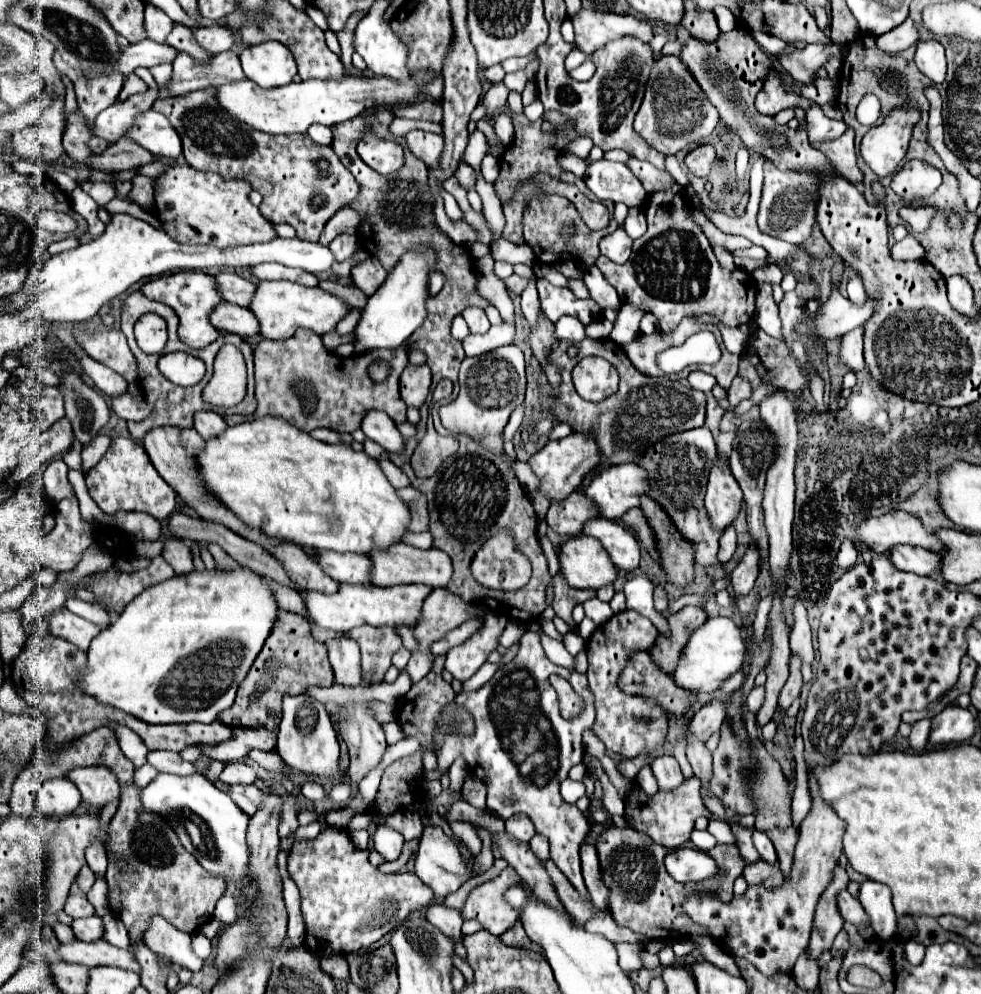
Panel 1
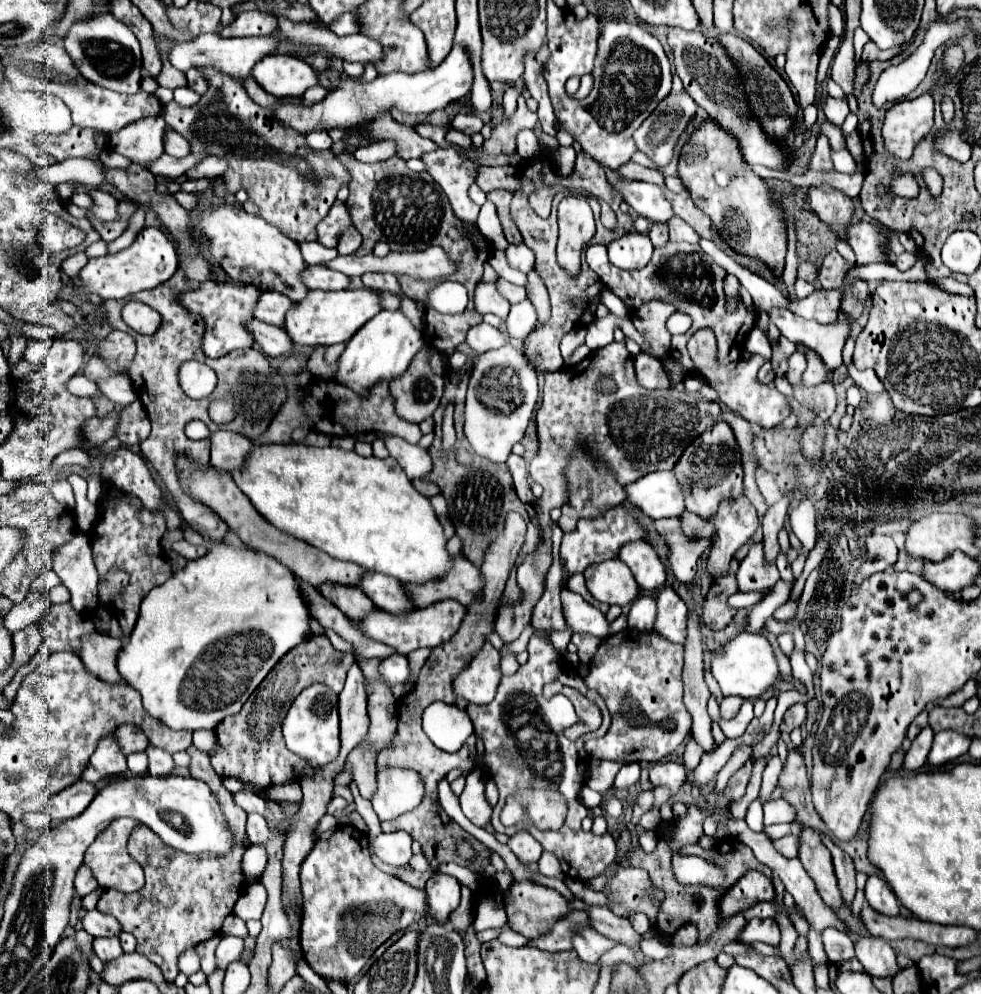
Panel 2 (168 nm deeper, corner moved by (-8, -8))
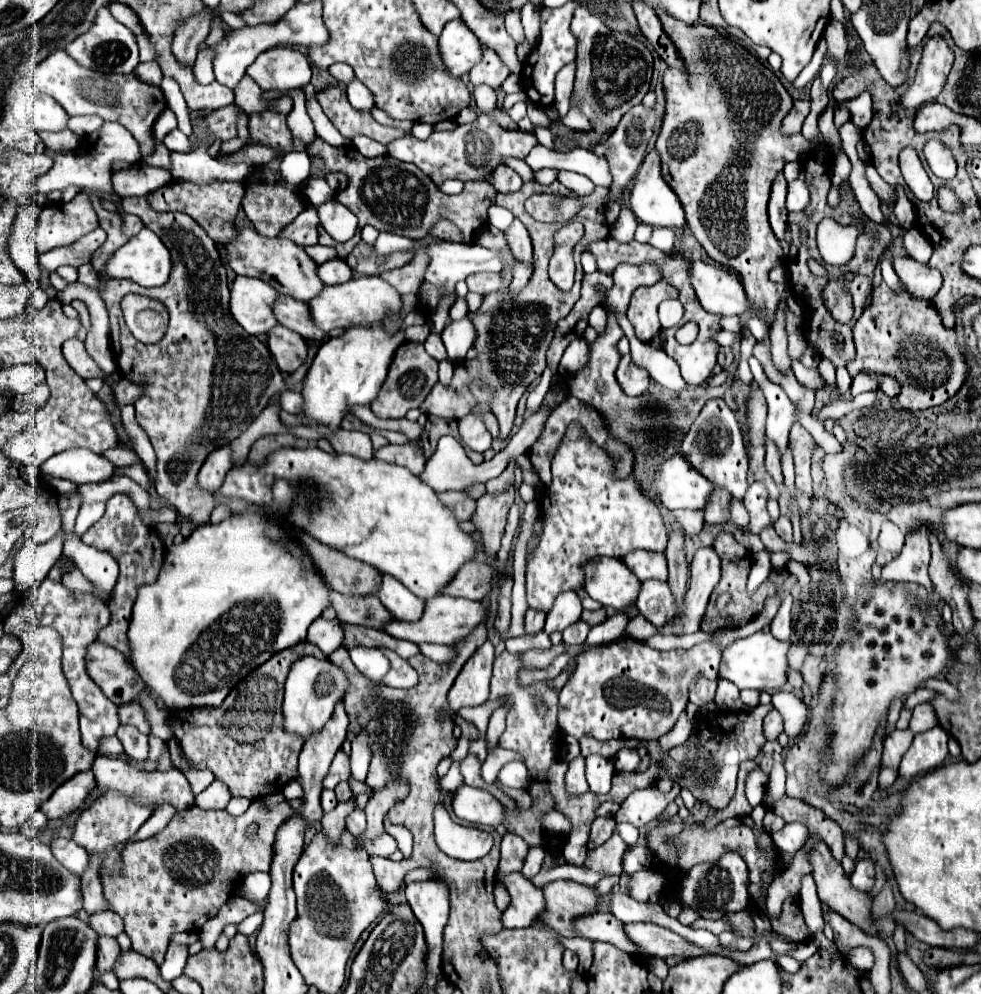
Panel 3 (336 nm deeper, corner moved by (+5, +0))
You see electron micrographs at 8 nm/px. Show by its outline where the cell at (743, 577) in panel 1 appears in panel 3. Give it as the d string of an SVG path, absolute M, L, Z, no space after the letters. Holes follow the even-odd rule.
M772 439L766 441L766 471L774 477L774 481L778 485L782 485L784 477L782 477L782 471L780 471L780 453L778 453L778 447Z

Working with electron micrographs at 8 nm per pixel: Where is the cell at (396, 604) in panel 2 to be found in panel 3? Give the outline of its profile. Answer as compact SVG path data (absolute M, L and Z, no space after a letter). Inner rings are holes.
M382 575L380 589L376 593L384 607L398 619L398 621L414 621L422 617L424 601L418 599L412 591L408 591L398 579L392 575Z

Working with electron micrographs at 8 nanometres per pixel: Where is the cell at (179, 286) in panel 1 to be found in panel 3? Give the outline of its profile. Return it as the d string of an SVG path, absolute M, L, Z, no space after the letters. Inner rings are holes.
M236 277L232 283L230 311L234 319L252 335L264 335L278 325L274 319L274 299L280 293L268 283L254 277Z

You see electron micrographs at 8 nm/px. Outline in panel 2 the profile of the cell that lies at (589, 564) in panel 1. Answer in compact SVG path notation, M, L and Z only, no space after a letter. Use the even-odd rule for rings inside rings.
M619 559L593 563L583 575L589 593L601 603L623 607L639 595L639 585L633 579L633 573Z

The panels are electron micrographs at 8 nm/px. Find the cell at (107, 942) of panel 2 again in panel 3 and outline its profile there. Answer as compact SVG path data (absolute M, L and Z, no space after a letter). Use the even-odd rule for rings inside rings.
M100 937L98 941L98 959L96 959L96 969L100 973L104 971L112 971L114 963L118 961L118 955L122 953L120 945L116 939L112 937Z

